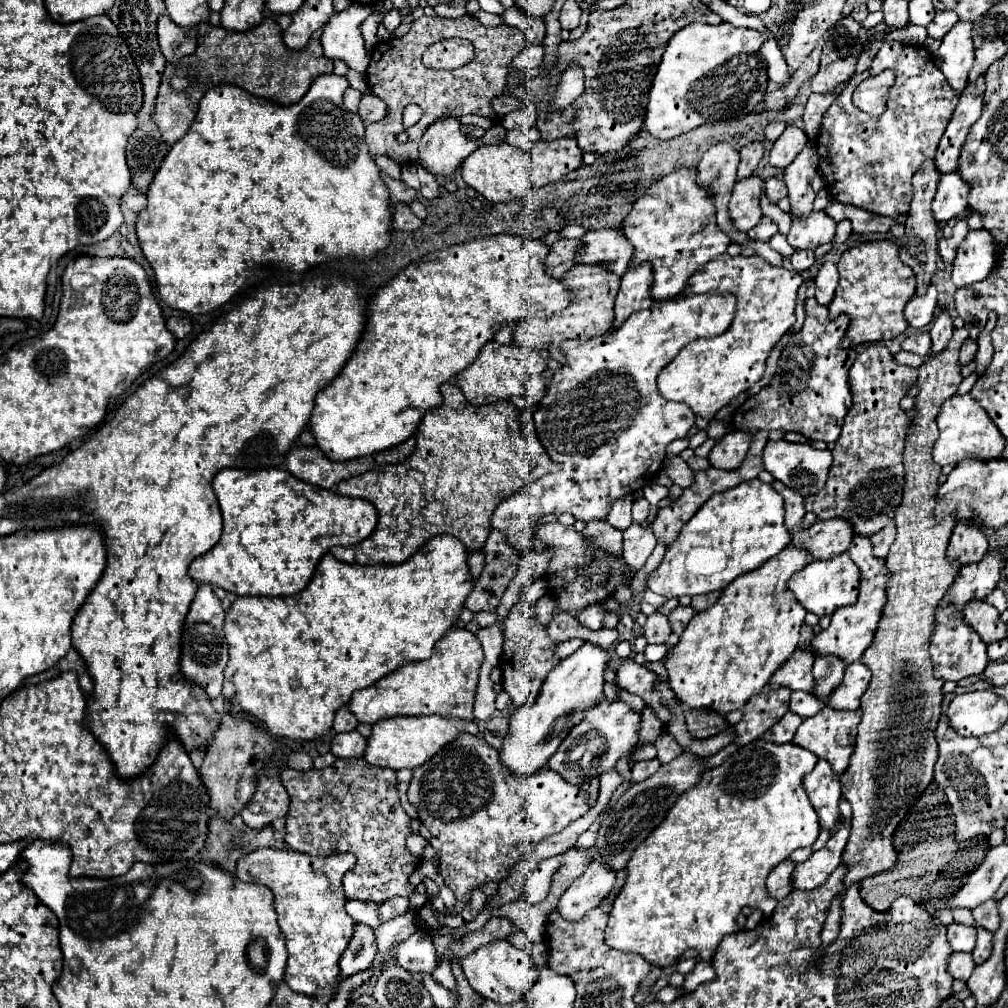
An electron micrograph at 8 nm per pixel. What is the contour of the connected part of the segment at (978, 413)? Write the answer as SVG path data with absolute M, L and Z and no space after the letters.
M955 395L947 399L937 417L937 425L939 425L939 437L933 445L933 461L937 465L957 465L967 457L981 457L981 459L999 457L1005 447L1001 431L995 427L989 415L975 403L971 395L961 395L961 397Z

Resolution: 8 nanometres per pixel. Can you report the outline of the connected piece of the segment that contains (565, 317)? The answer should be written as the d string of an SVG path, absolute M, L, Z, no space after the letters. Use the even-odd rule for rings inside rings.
M573 265L565 275L565 283L575 289L575 297L571 305L555 317L549 319L535 319L533 323L517 323L513 329L513 341L525 349L547 349L553 345L559 345L565 339L589 339L607 333L613 327L615 313L613 303L619 289L619 277L615 273L607 271L605 265ZM599 271L599 273L597 273Z

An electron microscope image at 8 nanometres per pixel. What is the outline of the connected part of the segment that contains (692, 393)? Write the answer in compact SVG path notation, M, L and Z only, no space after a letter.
M719 255L711 259L703 271L691 275L683 295L689 293L735 293L737 315L731 327L717 337L697 339L683 347L677 357L661 369L657 377L659 393L665 399L687 403L697 417L713 419L739 393L747 391L765 373L765 361L773 345L795 323L795 299L803 277L795 271L773 267L759 257Z

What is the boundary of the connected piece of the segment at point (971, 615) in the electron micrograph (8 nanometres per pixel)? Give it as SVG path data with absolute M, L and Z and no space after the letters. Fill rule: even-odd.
M971 599L963 609L963 621L967 621L967 625L971 625L983 643L995 643L1005 639L1005 623L999 617L999 611L979 599Z

